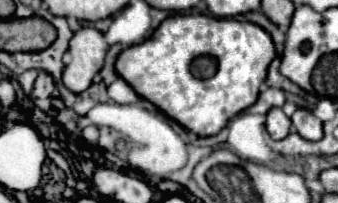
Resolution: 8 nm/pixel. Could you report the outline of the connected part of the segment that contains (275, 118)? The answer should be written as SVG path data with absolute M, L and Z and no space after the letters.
M270 109L266 115L266 129L272 139L284 139L290 133L290 119L282 109Z

